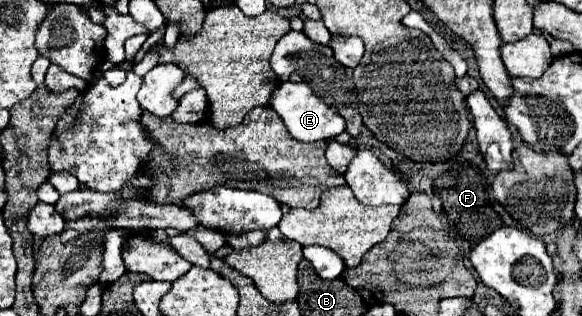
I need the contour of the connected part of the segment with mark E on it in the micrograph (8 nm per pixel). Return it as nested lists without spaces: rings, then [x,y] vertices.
[[[293,81],[279,83],[275,87],[275,91],[271,93],[271,103],[269,105],[279,113],[279,117],[285,121],[291,137],[297,139],[297,141],[303,141],[303,143],[329,141],[329,139],[335,139],[339,133],[345,131],[343,117],[337,111],[333,111],[329,105],[325,105],[311,91],[311,87],[305,81],[299,81],[299,83],[293,83]]]

